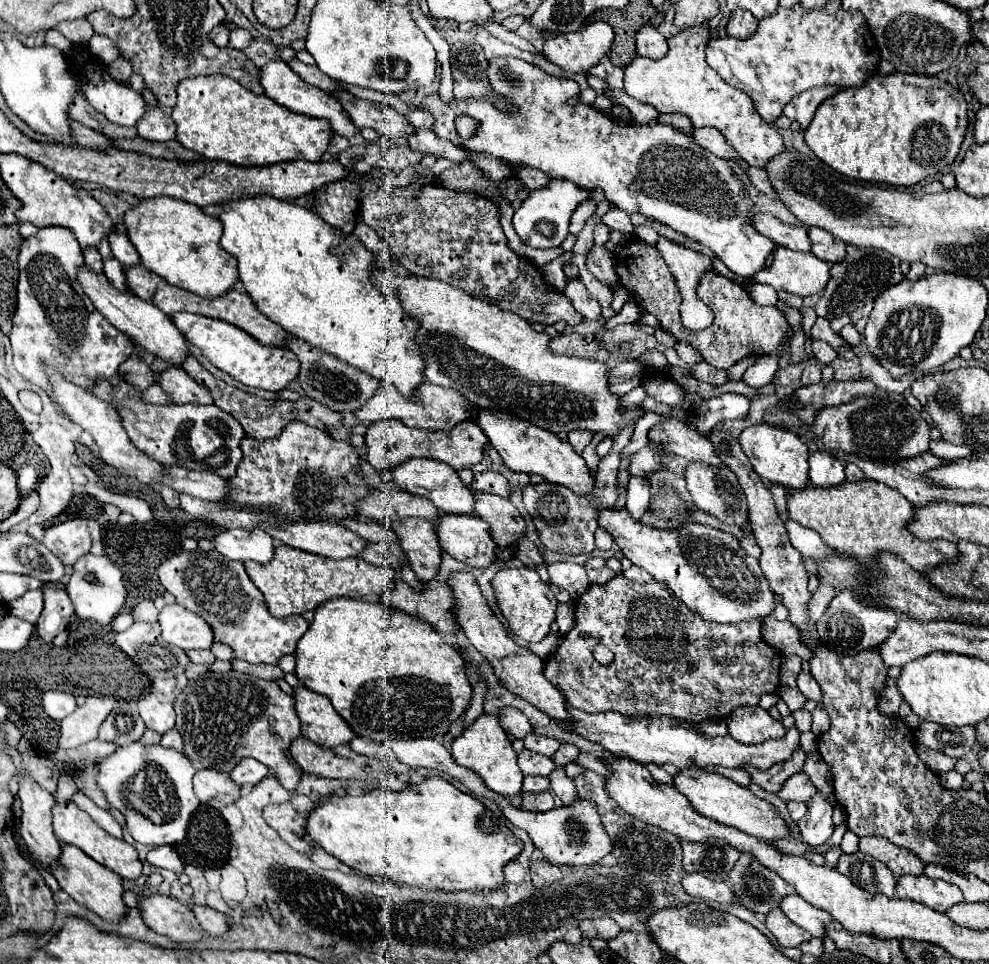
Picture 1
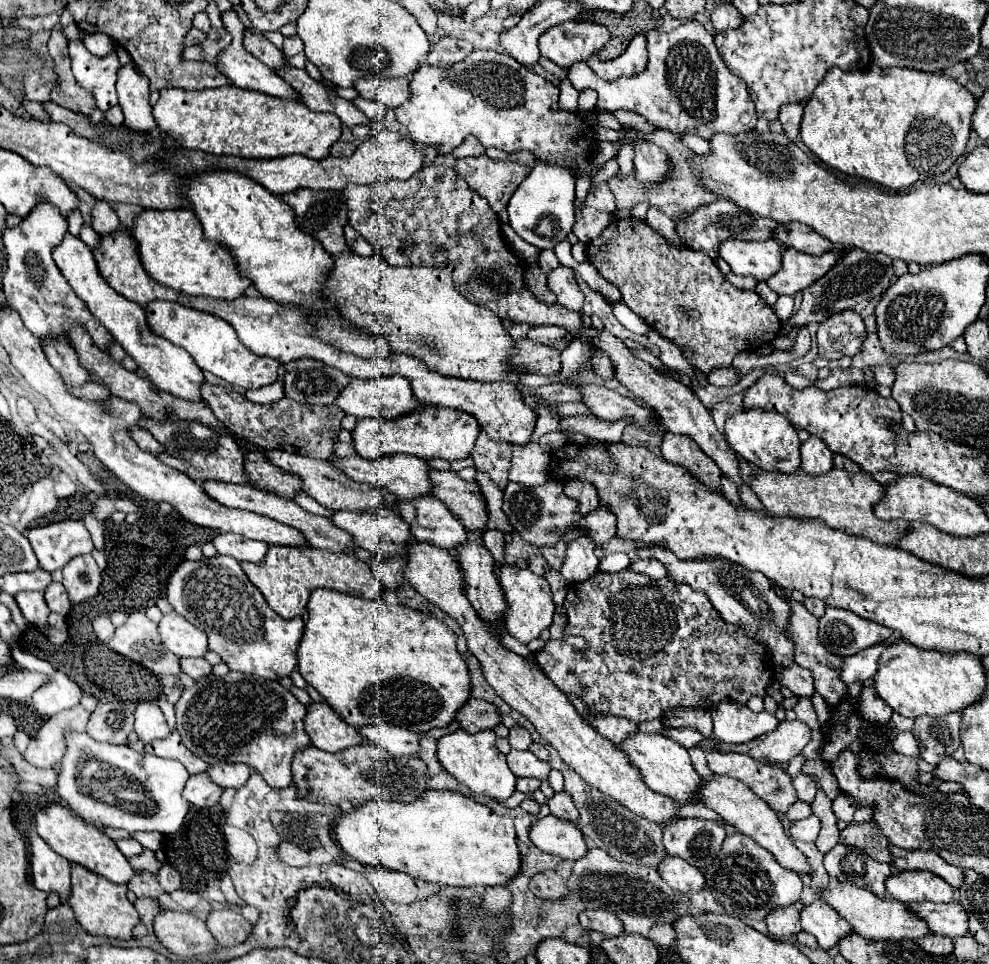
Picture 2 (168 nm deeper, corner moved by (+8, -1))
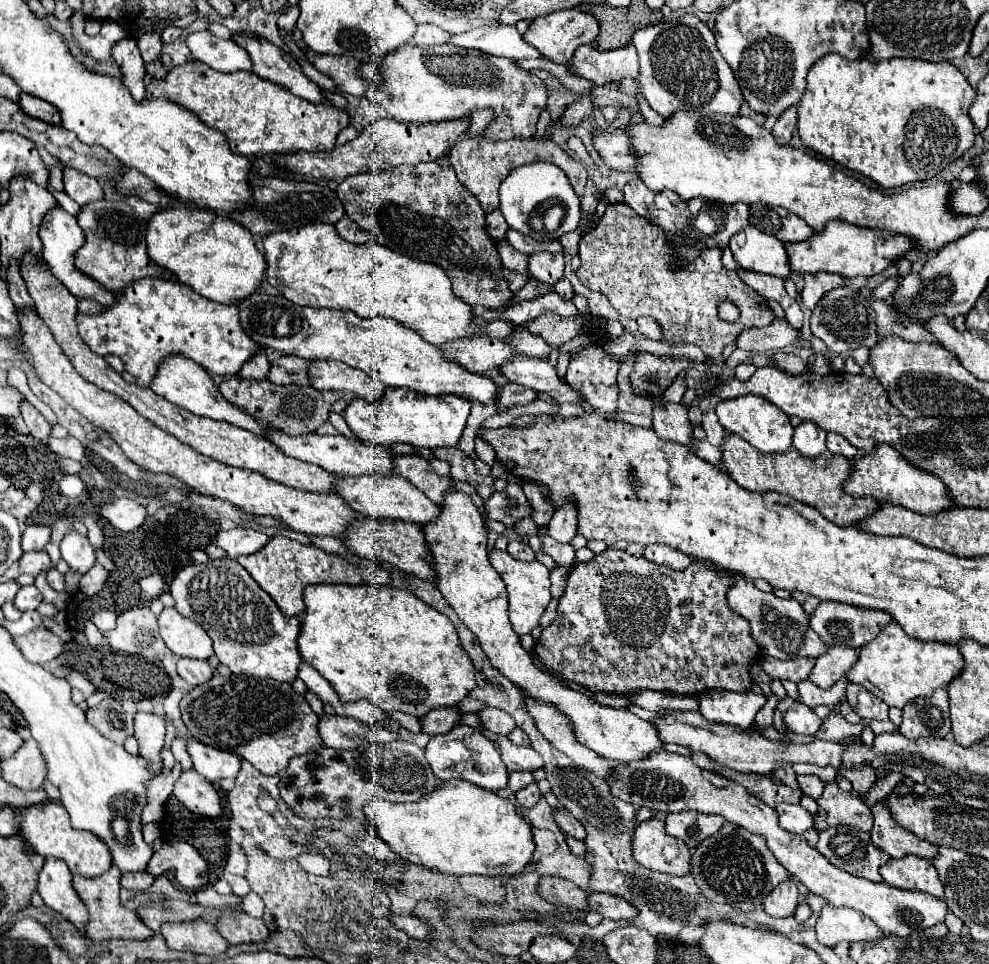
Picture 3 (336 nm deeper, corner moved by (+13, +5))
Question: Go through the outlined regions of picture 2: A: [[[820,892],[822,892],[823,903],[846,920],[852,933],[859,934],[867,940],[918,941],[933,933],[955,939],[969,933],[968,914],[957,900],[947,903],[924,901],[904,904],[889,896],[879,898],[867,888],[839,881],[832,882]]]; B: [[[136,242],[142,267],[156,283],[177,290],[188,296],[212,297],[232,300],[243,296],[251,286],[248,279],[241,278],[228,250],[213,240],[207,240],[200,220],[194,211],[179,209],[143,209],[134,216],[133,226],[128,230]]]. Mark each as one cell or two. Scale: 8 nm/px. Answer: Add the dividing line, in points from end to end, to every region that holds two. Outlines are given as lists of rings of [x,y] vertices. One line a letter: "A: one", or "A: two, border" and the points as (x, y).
A: two, border (907, 904), (910, 909), (925, 921), (932, 933)
B: one

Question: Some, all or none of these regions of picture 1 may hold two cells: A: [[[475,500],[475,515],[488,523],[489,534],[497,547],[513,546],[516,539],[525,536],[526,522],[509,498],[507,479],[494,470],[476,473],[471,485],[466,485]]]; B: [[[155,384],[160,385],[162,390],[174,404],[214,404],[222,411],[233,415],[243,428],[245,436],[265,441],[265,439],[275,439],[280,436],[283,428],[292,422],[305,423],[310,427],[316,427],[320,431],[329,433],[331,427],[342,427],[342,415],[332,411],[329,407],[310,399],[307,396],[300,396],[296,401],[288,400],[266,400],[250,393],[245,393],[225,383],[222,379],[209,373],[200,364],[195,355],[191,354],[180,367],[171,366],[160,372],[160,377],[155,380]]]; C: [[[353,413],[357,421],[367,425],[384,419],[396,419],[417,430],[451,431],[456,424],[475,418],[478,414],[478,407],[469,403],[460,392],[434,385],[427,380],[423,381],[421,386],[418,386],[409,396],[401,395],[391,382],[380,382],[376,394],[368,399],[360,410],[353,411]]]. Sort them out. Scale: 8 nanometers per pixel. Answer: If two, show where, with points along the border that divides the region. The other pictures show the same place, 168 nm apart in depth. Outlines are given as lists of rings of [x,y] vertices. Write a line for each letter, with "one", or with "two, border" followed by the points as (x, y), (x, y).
A: two, border (472, 484), (471, 486), (477, 490), (493, 492), (508, 498)
B: two, border (181, 366), (191, 378), (209, 393), (213, 403)
C: one

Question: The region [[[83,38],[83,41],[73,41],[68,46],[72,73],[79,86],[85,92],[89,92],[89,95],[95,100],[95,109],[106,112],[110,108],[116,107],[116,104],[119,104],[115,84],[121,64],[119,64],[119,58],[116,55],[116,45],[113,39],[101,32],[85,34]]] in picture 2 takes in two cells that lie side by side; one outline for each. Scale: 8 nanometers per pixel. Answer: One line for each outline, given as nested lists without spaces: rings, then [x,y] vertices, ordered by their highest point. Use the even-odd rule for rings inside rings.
[[[101,32],[85,34],[83,38],[84,47],[90,52],[90,54],[98,57],[108,56],[108,53],[111,53],[112,50],[116,49],[113,39],[110,39],[108,35]]]
[[[83,41],[69,43],[69,59],[76,82],[96,102],[95,109],[106,112],[119,104],[116,82],[121,64],[112,50],[108,56],[98,57],[90,54]]]

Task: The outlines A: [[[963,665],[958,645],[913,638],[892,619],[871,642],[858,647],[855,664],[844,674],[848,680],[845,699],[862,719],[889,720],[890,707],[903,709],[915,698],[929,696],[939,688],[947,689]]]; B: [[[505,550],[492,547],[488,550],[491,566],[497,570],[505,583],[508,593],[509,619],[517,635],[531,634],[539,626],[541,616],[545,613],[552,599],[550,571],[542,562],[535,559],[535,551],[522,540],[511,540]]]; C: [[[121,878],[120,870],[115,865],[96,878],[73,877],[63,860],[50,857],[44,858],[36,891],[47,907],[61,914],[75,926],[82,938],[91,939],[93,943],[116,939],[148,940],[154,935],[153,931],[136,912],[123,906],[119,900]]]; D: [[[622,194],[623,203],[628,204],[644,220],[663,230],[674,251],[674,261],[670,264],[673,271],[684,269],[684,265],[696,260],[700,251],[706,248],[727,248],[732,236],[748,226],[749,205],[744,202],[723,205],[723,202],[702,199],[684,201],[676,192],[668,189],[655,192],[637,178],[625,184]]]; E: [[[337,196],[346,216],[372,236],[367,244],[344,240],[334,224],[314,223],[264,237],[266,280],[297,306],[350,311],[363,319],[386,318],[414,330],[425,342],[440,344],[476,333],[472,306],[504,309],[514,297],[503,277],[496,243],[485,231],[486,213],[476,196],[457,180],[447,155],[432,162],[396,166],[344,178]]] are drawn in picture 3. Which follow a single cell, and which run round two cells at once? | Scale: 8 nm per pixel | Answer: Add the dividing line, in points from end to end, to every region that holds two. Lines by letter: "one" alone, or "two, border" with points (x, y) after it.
A: two, border (848, 683), (854, 682), (866, 687), (889, 707)
B: two, border (506, 552), (524, 561), (534, 559)
C: two, border (73, 877), (72, 887), (87, 910), (86, 937)
D: one
E: two, border (372, 239), (408, 257), (438, 265), (448, 277), (452, 293), (471, 306)

